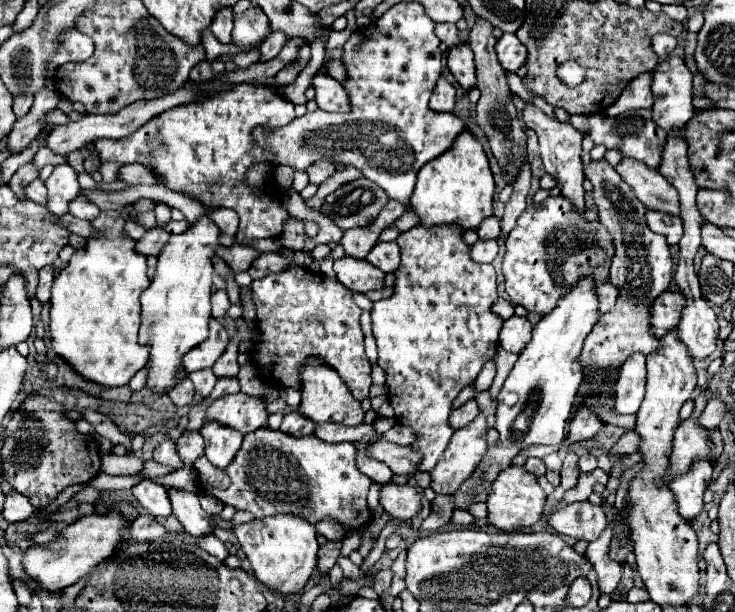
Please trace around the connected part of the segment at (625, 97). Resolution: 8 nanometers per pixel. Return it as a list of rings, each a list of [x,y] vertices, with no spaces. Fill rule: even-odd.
[[[651,74],[637,76],[631,80],[631,84],[621,92],[619,100],[607,108],[609,116],[619,116],[631,108],[651,108],[653,106],[653,94],[651,94]]]

